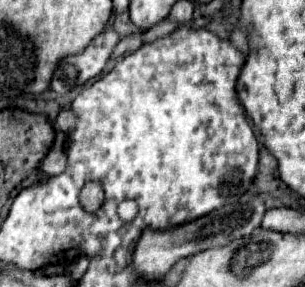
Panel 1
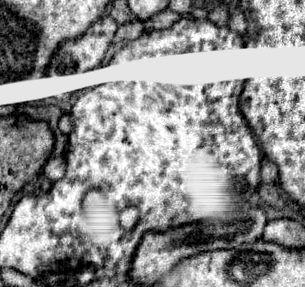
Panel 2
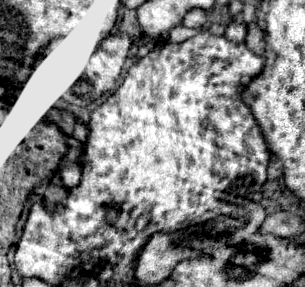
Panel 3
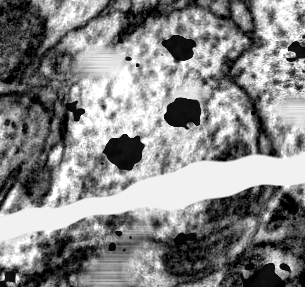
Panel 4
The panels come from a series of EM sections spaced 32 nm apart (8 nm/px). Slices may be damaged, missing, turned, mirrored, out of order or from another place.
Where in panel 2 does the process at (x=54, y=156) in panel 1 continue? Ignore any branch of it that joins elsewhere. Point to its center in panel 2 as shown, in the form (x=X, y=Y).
(x=55, y=170)

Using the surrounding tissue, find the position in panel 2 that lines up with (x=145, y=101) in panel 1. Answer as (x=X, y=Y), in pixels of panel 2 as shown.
(x=147, y=112)

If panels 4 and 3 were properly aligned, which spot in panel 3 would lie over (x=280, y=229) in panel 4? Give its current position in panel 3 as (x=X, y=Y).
(x=281, y=224)

